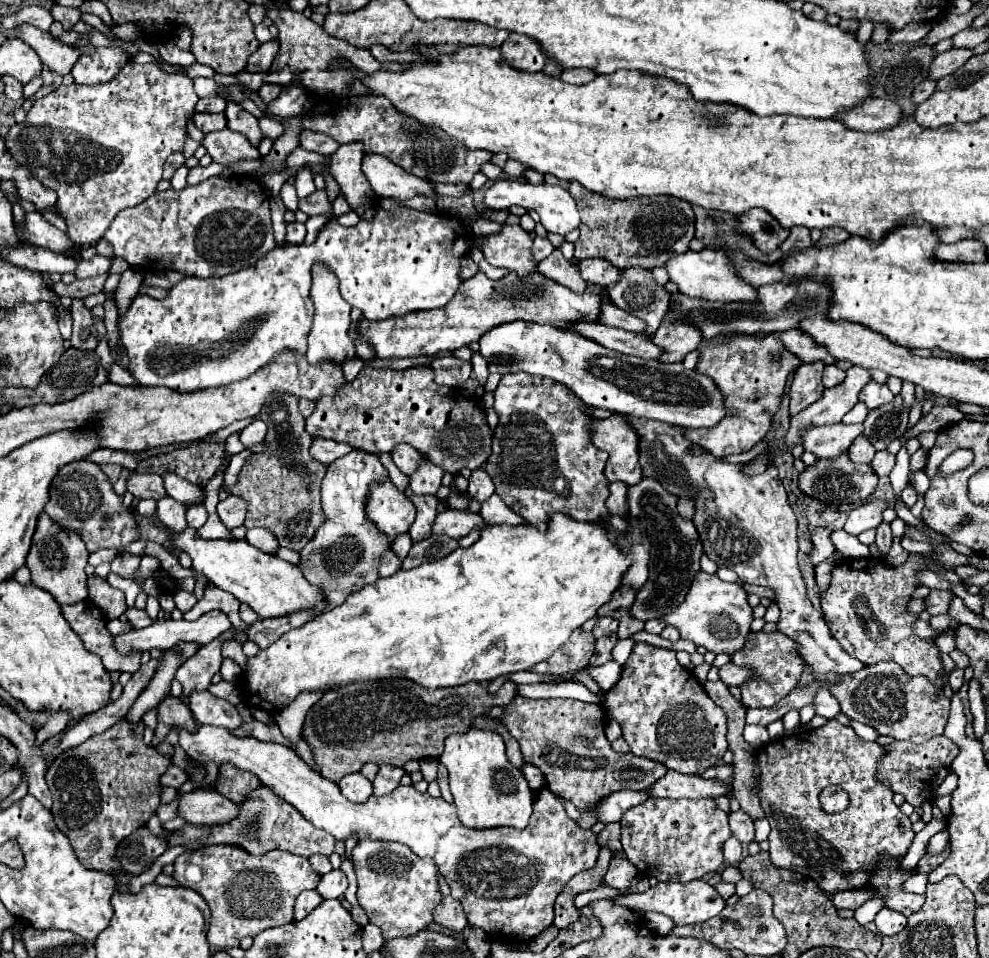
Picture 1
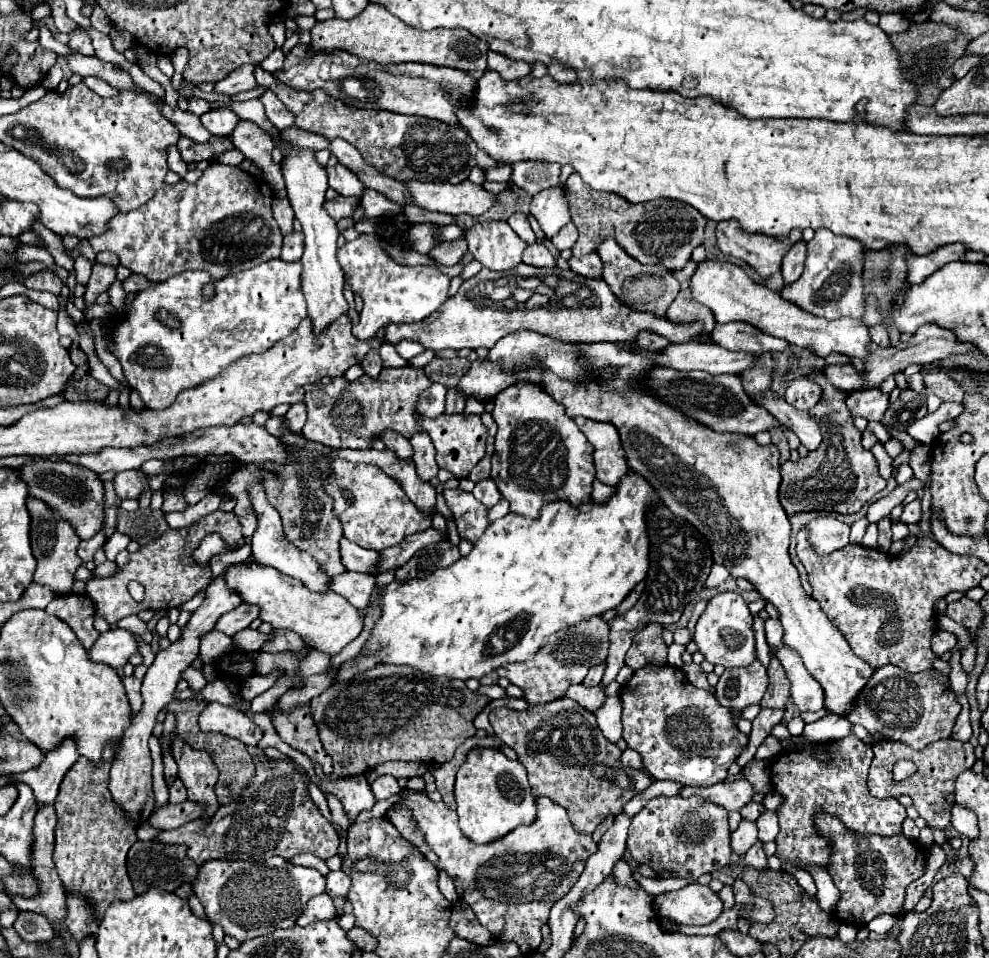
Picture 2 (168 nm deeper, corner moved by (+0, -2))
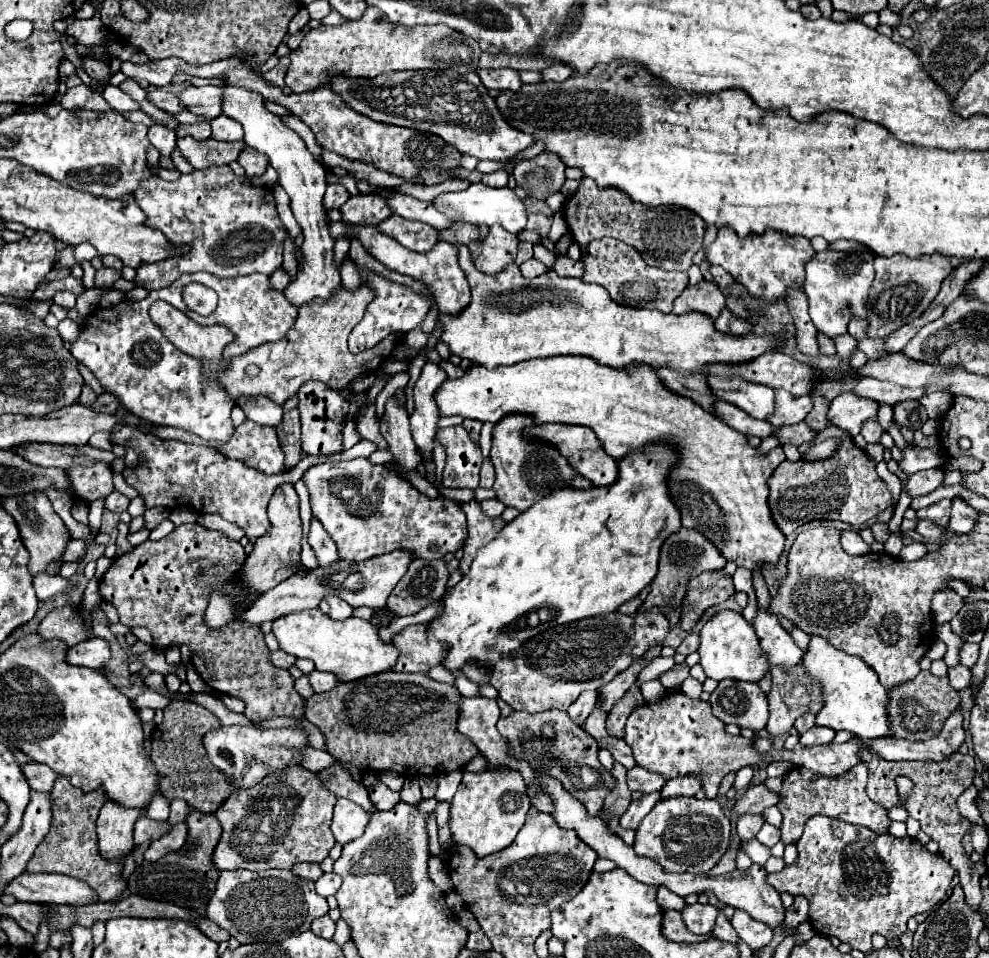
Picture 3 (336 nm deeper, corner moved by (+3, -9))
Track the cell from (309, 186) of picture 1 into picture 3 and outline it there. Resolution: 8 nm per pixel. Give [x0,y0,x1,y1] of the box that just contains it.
[223,86,341,306]

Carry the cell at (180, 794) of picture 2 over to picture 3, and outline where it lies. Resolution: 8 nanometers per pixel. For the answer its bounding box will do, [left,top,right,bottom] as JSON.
[169,800,189,824]

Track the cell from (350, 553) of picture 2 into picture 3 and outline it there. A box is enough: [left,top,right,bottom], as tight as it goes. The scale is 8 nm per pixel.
[309,520,341,568]

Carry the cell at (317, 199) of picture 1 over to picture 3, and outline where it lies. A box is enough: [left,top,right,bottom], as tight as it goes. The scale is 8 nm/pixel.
[339,194,391,226]

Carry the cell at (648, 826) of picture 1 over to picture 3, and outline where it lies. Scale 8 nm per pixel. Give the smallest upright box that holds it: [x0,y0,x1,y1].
[635,796,731,874]

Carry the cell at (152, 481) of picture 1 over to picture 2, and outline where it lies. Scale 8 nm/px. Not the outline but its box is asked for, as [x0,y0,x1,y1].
[114,471,148,499]

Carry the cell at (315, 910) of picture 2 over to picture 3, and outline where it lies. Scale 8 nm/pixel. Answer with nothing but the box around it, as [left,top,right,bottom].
[311,914,335,938]

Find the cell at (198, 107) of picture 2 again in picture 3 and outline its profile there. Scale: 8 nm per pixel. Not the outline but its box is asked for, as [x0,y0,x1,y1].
[149,90,183,114]

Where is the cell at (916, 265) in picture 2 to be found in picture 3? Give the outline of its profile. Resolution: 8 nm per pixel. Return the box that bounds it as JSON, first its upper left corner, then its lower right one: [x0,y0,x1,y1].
[869,254,949,326]

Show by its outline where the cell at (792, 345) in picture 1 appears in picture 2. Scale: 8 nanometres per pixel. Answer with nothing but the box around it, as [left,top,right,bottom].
[710,323,788,353]

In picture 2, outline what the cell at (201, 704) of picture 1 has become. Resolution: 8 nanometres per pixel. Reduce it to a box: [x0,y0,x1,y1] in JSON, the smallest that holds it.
[200,703,262,745]

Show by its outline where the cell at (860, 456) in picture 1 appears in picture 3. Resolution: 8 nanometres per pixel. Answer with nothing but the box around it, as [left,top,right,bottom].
[861,420,885,444]

